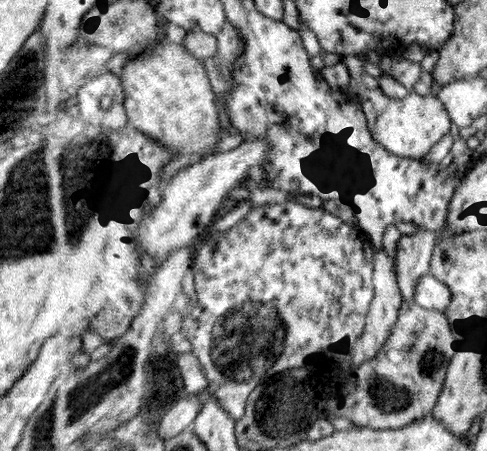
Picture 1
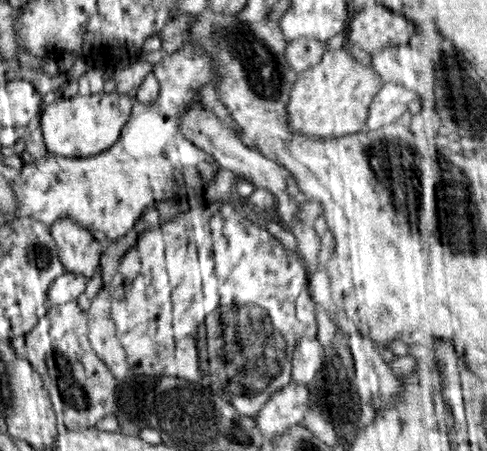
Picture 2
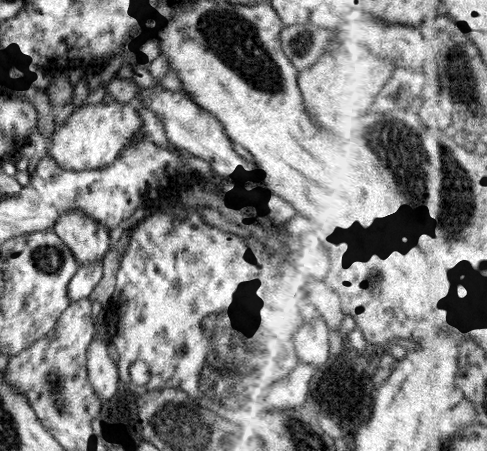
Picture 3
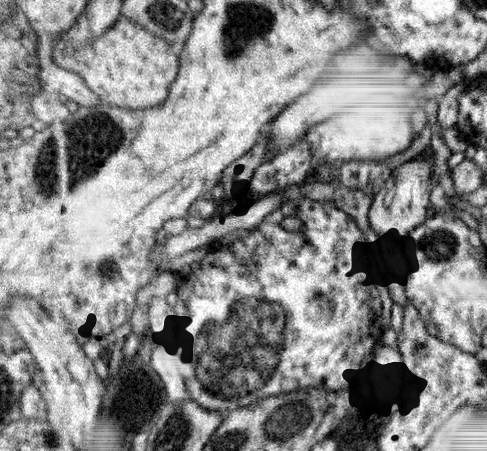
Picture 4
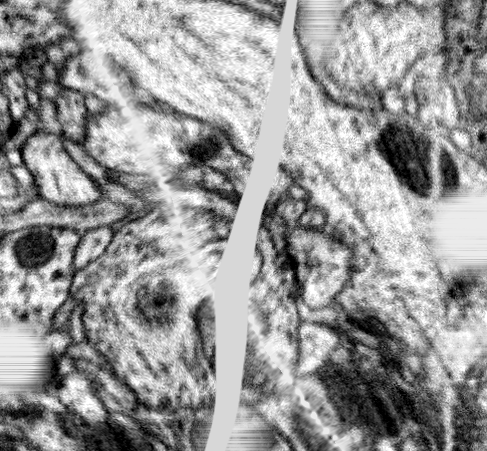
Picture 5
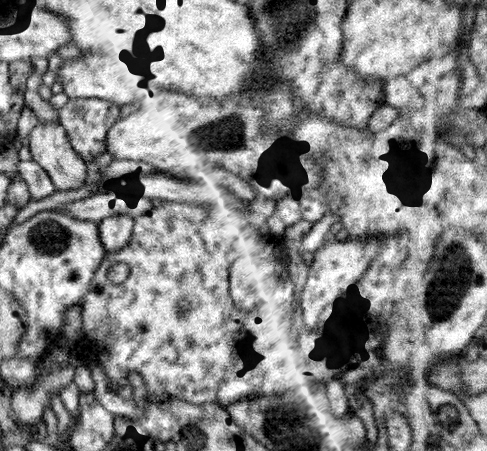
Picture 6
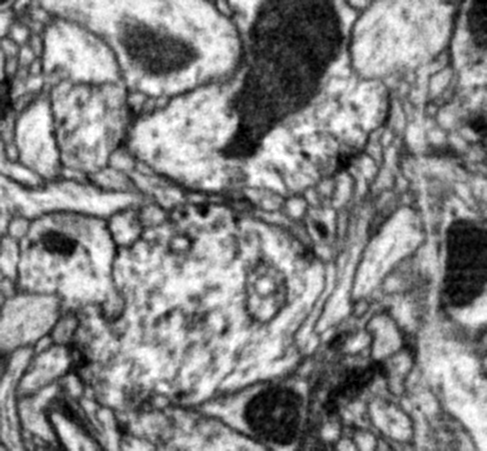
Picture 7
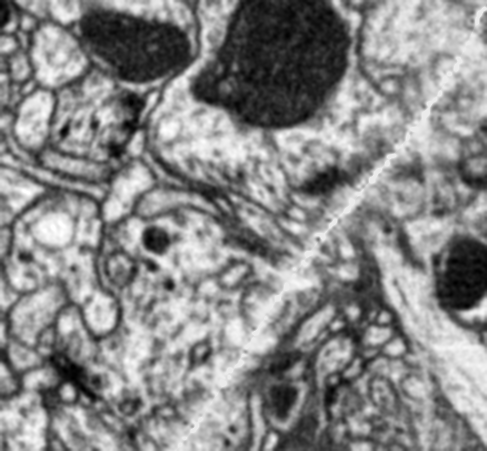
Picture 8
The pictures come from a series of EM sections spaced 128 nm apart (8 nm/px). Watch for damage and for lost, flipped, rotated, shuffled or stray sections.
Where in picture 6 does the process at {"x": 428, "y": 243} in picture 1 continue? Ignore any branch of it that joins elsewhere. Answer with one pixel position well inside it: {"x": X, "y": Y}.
{"x": 50, "y": 146}

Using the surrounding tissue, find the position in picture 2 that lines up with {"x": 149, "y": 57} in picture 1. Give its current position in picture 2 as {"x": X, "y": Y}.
{"x": 342, "y": 75}

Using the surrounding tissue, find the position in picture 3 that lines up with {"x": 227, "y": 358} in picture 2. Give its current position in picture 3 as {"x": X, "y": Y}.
{"x": 224, "y": 369}

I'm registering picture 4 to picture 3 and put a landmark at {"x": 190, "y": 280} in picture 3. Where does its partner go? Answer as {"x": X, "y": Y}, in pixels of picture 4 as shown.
{"x": 300, "y": 272}

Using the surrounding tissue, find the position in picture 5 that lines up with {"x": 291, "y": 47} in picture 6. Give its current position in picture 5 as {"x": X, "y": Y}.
{"x": 299, "y": 52}

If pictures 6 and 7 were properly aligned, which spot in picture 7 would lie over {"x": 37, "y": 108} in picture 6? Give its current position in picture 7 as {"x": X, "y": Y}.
{"x": 27, "y": 100}

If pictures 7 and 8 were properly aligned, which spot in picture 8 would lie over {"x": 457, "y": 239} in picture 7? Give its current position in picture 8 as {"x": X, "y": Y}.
{"x": 455, "y": 256}

